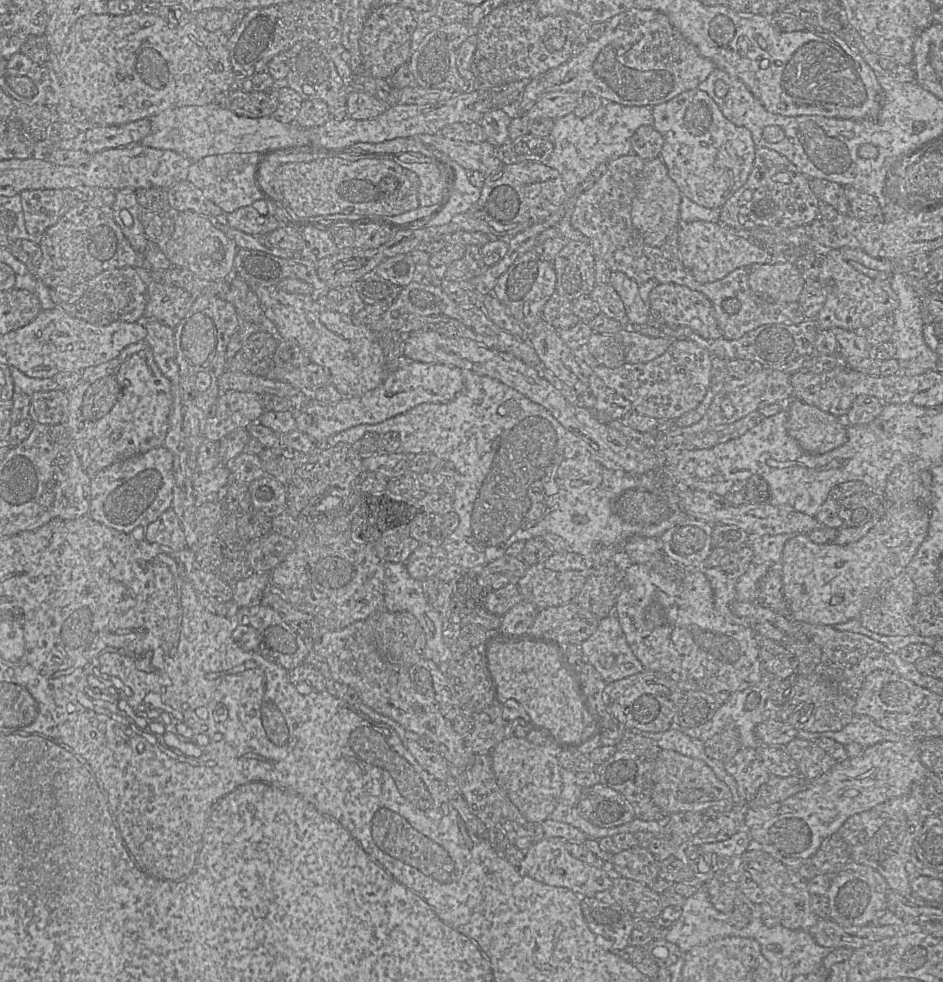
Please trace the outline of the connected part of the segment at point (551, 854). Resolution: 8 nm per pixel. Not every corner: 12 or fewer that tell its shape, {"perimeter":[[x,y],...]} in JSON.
{"perimeter":[[544,837],[518,873],[580,897],[609,897],[614,875]]}

